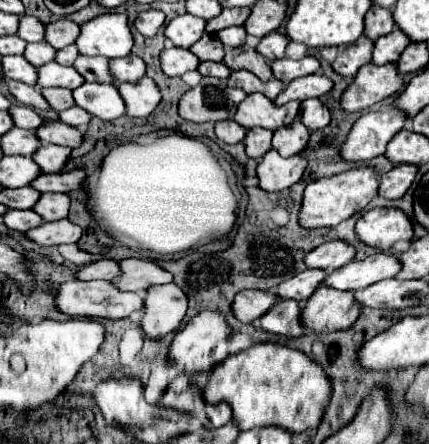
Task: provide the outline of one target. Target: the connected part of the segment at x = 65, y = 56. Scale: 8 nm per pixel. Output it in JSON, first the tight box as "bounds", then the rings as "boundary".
{"bounds":[56,45,80,65],"boundary":[[[68,45],[66,49],[58,51],[56,61],[62,63],[62,65],[74,65],[74,61],[76,61],[78,55],[80,55],[80,53],[78,53],[78,47],[76,47],[76,45]]]}

